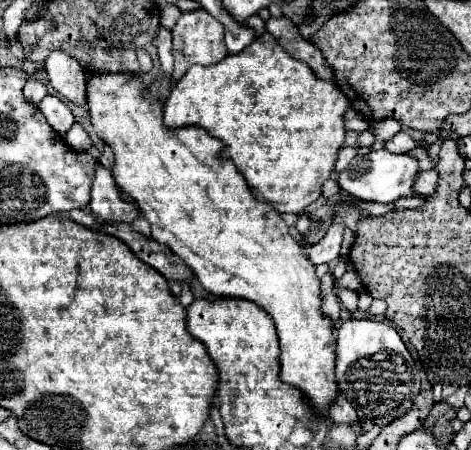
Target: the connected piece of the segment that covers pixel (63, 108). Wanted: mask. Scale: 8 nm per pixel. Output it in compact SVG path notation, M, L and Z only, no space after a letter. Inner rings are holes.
M48 94L48 96L40 102L38 108L42 110L42 114L46 116L48 124L50 124L58 134L66 134L66 132L72 128L74 116L72 116L70 108L66 106L66 102L60 100L58 96L50 96L50 94Z

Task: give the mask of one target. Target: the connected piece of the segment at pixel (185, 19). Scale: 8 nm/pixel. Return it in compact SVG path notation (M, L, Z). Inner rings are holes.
M204 8L192 10L192 12L184 12L176 26L172 28L172 36L174 36L174 46L172 46L172 54L174 54L174 72L172 72L172 80L180 80L186 70L194 64L202 64L202 66L210 66L220 62L228 50L224 44L224 26L210 16Z

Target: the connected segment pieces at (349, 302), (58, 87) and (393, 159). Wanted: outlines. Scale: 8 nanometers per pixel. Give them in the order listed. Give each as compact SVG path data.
M338 288L336 290L336 296L340 298L342 306L348 312L356 312L358 310L358 292L352 292L352 290L346 290L346 288Z
M56 50L46 58L44 68L52 88L64 100L86 108L86 72L74 58Z
M386 148L372 150L366 156L356 156L344 172L338 176L338 184L344 192L350 196L356 196L360 200L390 204L398 198L410 198L414 196L414 182L420 174L420 162L410 154L392 154Z

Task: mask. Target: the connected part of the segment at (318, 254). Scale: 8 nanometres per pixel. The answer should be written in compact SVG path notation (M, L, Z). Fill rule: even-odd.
M334 222L330 230L326 232L326 238L318 242L318 246L308 248L308 258L312 264L322 264L322 262L332 262L340 254L340 244L344 236L344 226Z

